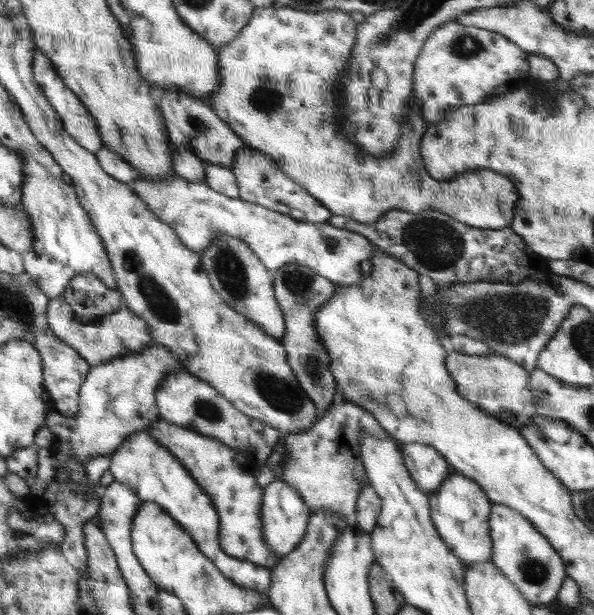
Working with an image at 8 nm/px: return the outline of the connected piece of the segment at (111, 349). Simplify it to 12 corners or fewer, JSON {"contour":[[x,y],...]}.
{"contour":[[62,296],[48,324],[92,366],[153,345],[150,327],[126,306],[79,319]]}

